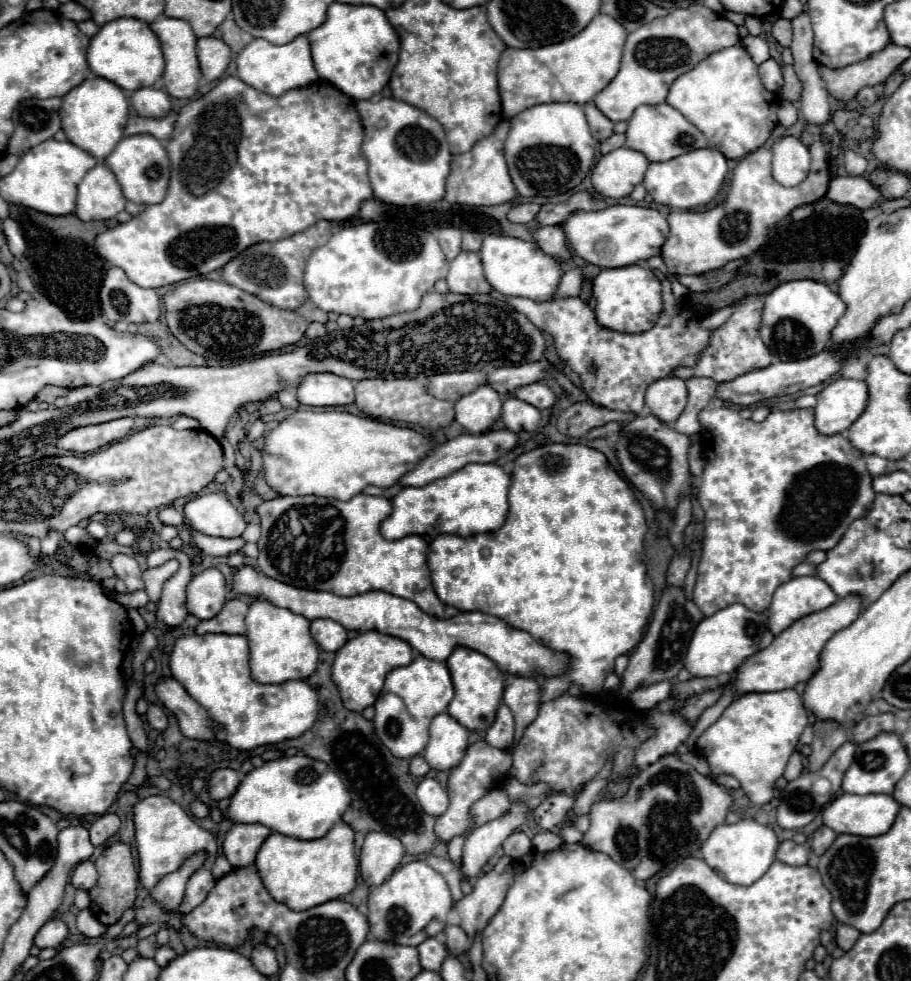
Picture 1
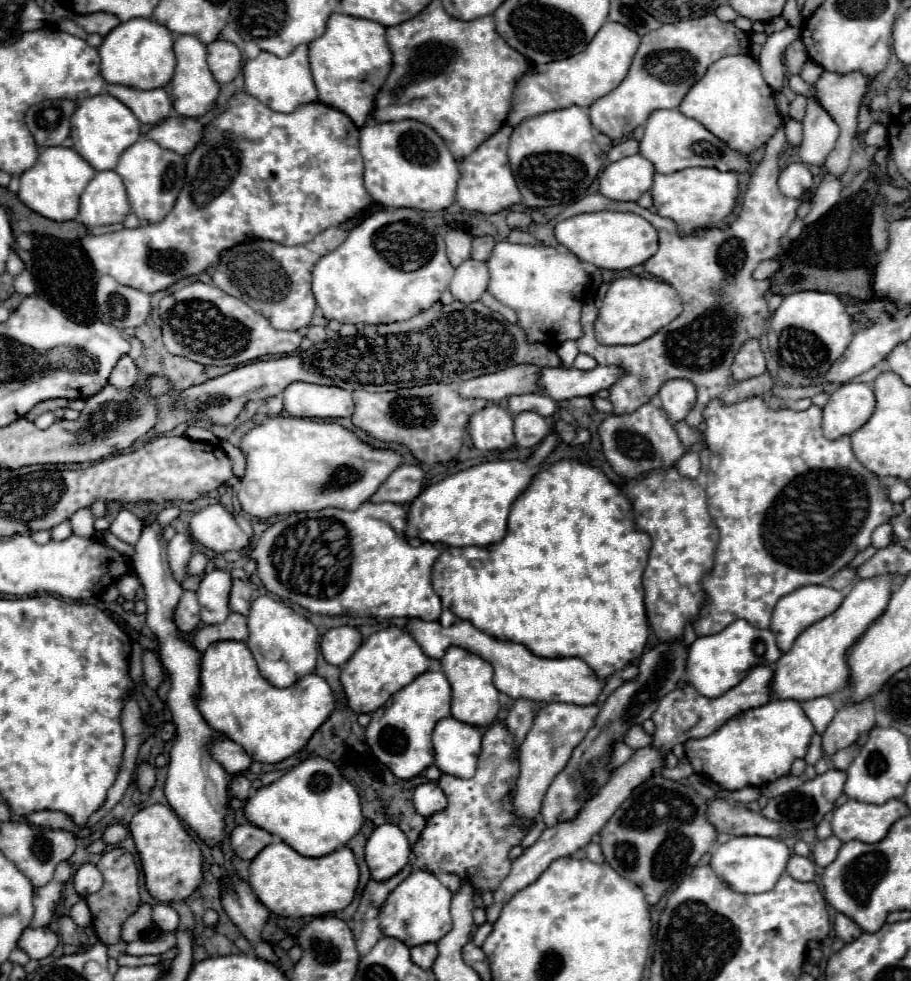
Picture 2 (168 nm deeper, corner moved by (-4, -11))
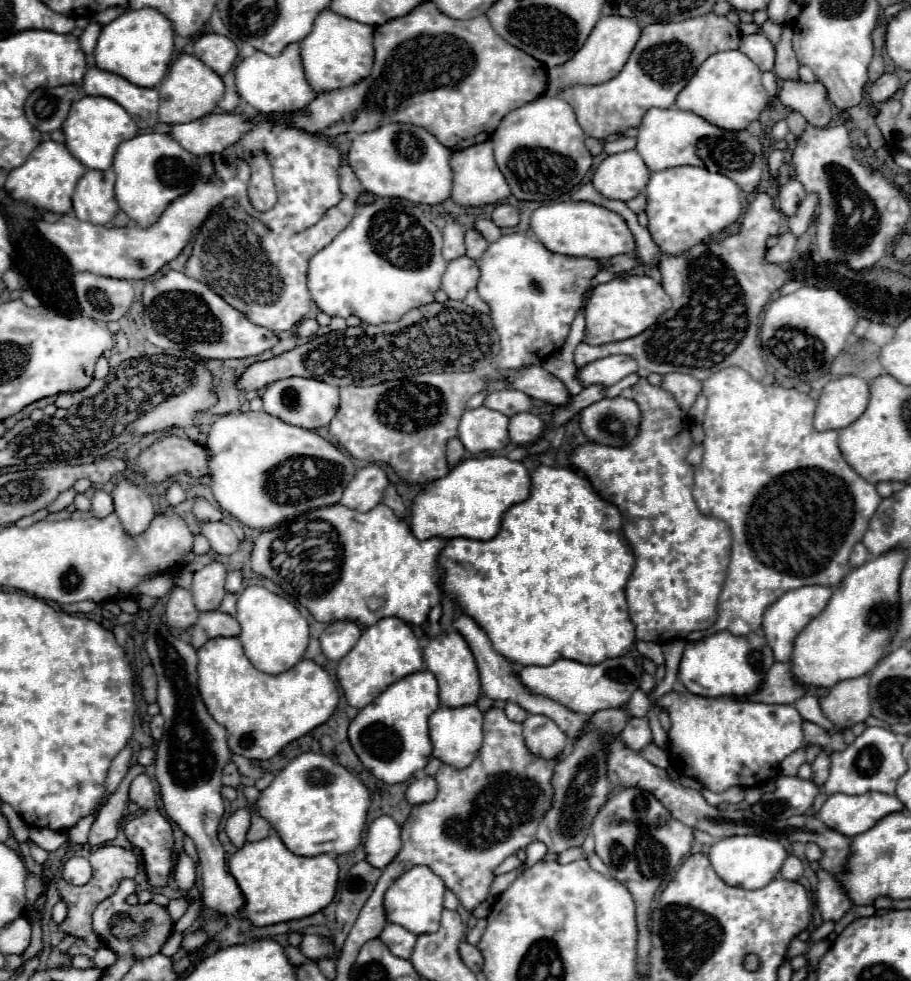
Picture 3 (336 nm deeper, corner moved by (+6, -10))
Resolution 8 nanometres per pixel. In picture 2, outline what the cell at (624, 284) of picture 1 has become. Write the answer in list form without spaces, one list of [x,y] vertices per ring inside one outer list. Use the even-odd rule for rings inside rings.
[[[619,277],[615,279],[599,309],[599,319],[595,321],[595,337],[601,345],[635,345],[655,335],[667,323],[671,323],[683,311],[679,293],[665,281],[653,277]]]

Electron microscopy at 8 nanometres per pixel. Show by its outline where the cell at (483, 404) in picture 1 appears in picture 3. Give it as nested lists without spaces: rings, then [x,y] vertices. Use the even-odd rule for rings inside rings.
[[[487,406],[467,410],[459,422],[459,440],[471,454],[495,452],[509,444],[509,418]]]

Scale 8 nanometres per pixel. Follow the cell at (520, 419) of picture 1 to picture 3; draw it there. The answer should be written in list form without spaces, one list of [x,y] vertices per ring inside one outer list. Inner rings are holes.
[[[521,412],[509,418],[509,436],[515,444],[531,444],[543,434],[543,420],[531,412]]]

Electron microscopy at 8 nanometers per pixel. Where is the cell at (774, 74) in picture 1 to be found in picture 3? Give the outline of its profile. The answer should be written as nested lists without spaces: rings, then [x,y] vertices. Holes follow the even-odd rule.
[[[763,34],[743,36],[739,50],[745,56],[749,56],[759,66],[761,72],[773,70],[773,64],[775,64],[775,46],[773,46],[773,42],[767,36],[763,36]]]

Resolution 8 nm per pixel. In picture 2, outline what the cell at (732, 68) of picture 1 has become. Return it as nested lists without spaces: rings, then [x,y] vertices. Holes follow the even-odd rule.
[[[731,55],[715,61],[703,79],[699,79],[699,83],[695,83],[695,87],[685,95],[679,111],[697,119],[713,135],[745,155],[765,145],[767,139],[783,125],[783,119],[775,109],[773,91],[767,87],[759,63],[751,55]]]

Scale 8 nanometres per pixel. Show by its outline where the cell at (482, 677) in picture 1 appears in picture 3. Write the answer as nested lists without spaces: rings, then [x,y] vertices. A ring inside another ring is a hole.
[[[445,632],[441,636],[435,636],[423,650],[423,660],[429,672],[435,674],[439,682],[439,700],[441,706],[449,708],[461,708],[475,704],[481,696],[481,682],[479,682],[479,670],[475,664],[475,658],[467,646],[467,642],[457,632]]]

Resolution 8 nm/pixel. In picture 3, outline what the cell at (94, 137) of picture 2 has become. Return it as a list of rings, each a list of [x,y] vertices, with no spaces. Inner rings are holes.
[[[83,96],[79,102],[71,106],[71,112],[67,120],[63,122],[63,134],[65,134],[67,150],[81,164],[85,164],[87,168],[95,168],[95,170],[109,170],[115,148],[121,142],[133,138],[137,134],[137,126],[117,102],[103,98],[103,96]]]

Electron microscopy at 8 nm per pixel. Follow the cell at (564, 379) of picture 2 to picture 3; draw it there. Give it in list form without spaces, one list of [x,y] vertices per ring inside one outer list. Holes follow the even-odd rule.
[[[607,356],[607,358],[595,360],[591,364],[577,368],[577,378],[581,380],[581,384],[585,388],[593,386],[593,384],[601,384],[601,386],[609,388],[631,372],[637,372],[637,362],[633,362],[633,358],[629,358],[629,356]]]

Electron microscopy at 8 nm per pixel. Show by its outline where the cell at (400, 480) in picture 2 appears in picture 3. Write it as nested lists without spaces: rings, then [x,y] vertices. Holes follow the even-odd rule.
[[[365,466],[357,470],[353,482],[345,488],[341,504],[357,512],[369,512],[383,500],[387,486],[389,478],[381,466]]]

